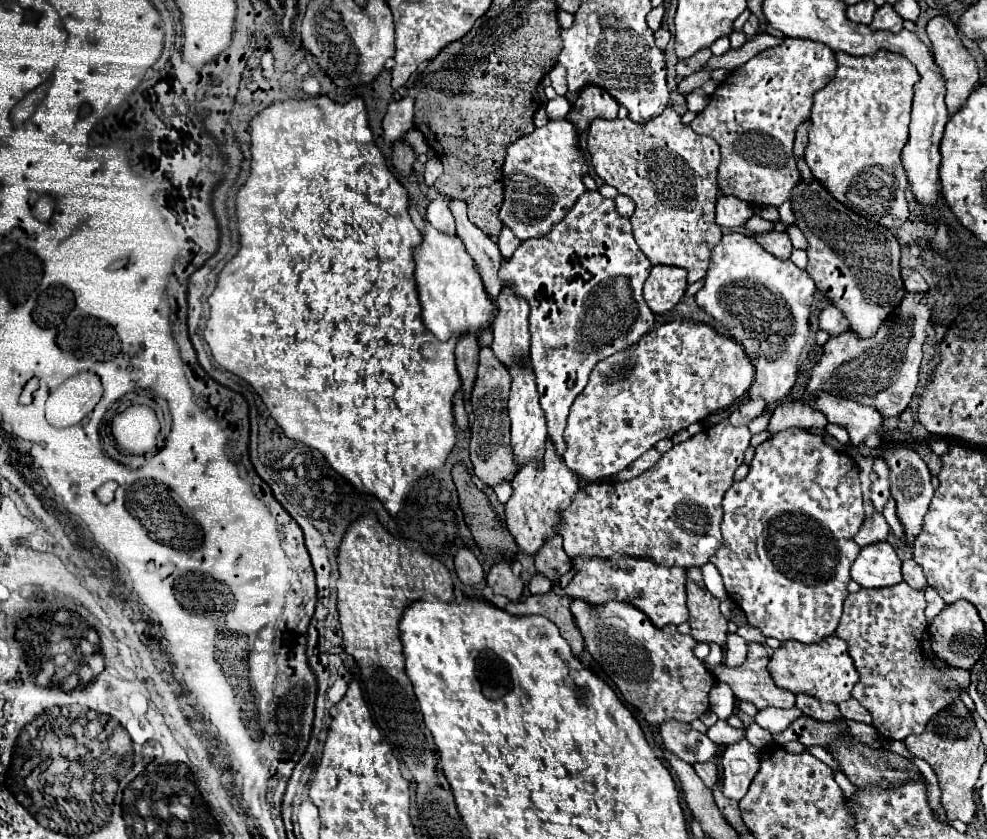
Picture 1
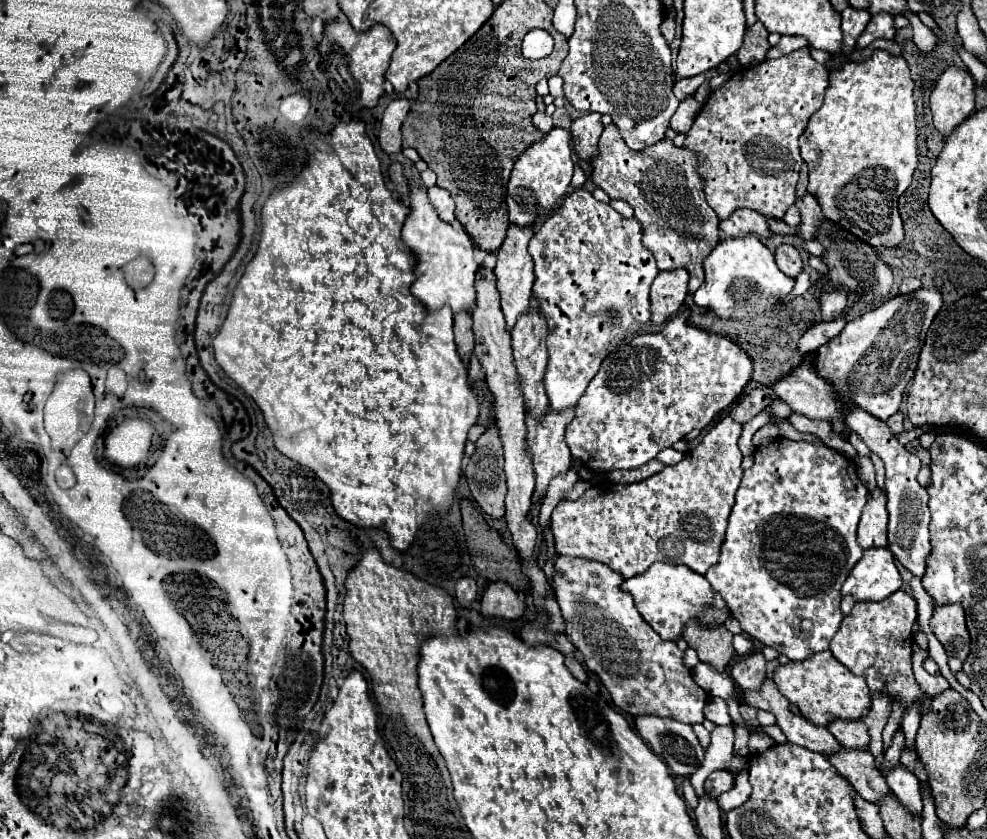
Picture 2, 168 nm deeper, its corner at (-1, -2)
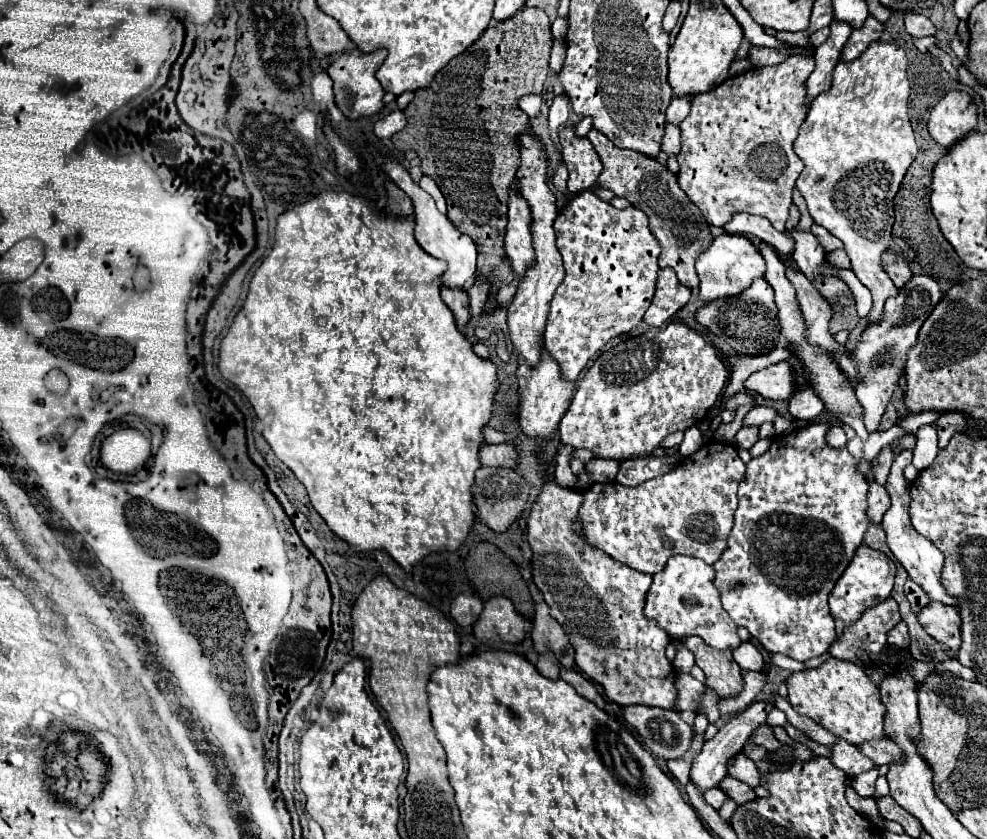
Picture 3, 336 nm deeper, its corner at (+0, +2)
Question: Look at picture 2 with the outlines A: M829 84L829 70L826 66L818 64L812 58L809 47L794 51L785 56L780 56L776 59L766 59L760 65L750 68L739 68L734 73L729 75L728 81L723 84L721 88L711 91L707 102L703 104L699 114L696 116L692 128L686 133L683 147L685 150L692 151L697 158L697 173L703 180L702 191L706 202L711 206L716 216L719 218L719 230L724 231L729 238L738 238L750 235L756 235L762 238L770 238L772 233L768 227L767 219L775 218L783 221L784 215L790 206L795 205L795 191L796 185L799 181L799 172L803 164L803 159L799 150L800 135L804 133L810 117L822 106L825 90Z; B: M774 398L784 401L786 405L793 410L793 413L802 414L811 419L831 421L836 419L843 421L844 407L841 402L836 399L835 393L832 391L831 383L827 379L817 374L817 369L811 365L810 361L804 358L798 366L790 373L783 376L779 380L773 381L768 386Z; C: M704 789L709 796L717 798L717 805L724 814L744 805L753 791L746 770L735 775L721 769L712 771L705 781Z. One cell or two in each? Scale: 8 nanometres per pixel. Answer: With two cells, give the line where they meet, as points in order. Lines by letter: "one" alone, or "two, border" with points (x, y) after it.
A: two, border (766, 219), (753, 209), (739, 207), (727, 218), (719, 221)
B: one
C: two, border (734, 775), (733, 786), (717, 798)

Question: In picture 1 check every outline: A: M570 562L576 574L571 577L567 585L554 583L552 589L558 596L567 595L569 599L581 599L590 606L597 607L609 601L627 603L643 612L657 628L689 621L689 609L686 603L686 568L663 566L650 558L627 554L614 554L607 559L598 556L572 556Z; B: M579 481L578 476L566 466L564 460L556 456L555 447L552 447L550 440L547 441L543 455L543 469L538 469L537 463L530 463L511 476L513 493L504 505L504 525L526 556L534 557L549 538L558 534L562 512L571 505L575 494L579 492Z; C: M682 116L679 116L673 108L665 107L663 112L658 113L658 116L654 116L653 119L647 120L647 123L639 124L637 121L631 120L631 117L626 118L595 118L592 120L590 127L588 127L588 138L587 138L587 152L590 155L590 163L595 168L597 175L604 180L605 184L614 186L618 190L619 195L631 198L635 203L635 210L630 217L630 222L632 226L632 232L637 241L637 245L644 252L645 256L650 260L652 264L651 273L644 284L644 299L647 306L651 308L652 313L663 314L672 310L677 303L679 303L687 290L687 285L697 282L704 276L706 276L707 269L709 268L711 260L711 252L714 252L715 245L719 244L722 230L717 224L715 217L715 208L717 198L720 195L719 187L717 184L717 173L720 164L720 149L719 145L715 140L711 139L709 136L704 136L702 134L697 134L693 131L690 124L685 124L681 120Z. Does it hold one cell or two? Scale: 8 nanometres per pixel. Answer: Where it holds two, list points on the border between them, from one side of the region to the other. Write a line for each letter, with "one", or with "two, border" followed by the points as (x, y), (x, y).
A: one
B: one
C: two, border (652, 265), (667, 264), (682, 267), (687, 273), (686, 281), (688, 283)

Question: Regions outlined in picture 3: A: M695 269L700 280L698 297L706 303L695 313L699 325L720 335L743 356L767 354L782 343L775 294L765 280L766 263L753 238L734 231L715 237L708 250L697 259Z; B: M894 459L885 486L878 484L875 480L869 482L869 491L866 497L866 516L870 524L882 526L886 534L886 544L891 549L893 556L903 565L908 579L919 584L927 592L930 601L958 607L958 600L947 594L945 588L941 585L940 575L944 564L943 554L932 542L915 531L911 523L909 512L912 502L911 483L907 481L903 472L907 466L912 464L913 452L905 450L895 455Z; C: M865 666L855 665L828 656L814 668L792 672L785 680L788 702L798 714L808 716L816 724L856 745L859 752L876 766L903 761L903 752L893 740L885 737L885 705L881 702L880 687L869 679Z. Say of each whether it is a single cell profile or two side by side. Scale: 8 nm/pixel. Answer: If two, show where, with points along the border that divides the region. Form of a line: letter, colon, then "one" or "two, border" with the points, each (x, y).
A: two, border (764, 277), (756, 278), (745, 289), (733, 296), (715, 298), (706, 303)
B: two, border (885, 486), (890, 505), (882, 516), (880, 525)
C: two, border (884, 737), (871, 738), (856, 745)

